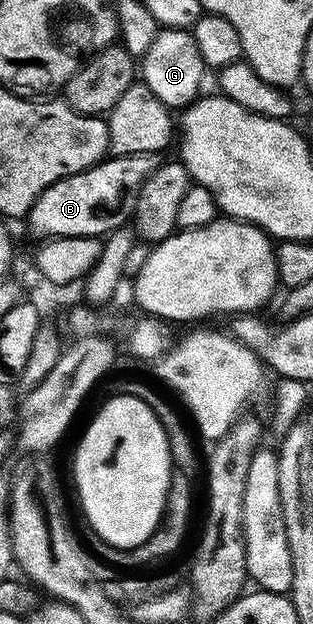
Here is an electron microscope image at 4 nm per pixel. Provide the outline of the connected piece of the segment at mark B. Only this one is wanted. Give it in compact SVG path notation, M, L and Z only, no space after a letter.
M127 155L126 157L110 156L98 161L89 169L70 177L51 183L39 195L27 215L29 229L37 239L55 237L95 237L104 238L114 229L124 226L125 221L137 211L137 199L145 181L159 164L156 156Z

